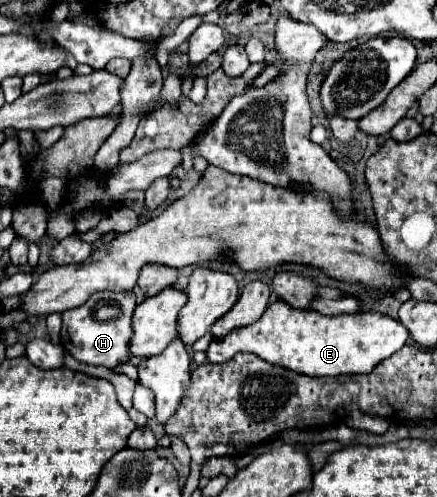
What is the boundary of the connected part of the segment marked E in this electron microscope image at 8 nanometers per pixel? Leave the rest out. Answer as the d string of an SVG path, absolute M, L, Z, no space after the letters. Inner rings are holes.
M286 301L268 305L264 315L246 327L230 331L222 339L212 339L208 345L208 361L224 363L236 353L254 353L264 361L298 371L312 377L338 377L352 373L370 373L380 361L398 353L410 339L404 325L380 313L354 313L354 315L322 315L312 309L292 309Z

